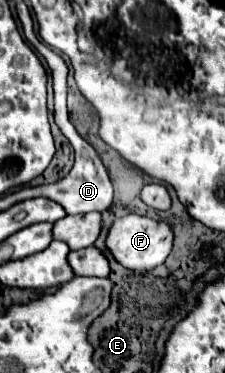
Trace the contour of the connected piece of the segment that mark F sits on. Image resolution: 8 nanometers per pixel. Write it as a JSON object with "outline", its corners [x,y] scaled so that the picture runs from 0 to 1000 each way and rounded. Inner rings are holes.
{"outline":[[[587,568],[569,579],[507,590],[507,601],[480,622],[480,638],[471,638],[471,660],[551,718],[649,729],[649,724],[676,724],[676,718],[729,708],[729,697],[747,692],[747,681],[764,676],[764,660],[773,660],[773,617],[729,590],[684,590],[684,584]]]}

